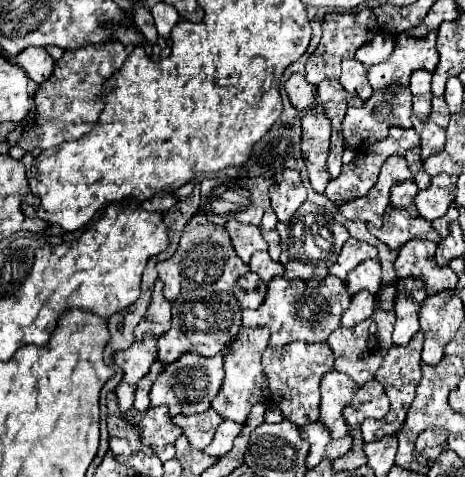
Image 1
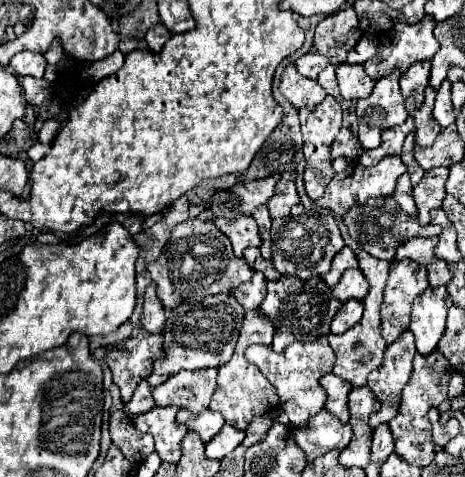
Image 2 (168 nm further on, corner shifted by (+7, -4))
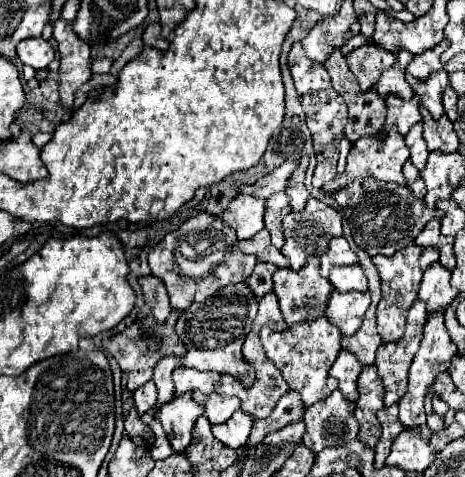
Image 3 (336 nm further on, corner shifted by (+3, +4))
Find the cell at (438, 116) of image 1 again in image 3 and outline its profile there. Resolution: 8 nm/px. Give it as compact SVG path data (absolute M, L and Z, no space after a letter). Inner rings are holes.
M441 70L441 72L429 74L429 78L427 78L425 82L419 82L419 80L415 80L413 76L407 74L407 80L409 80L413 92L419 96L421 106L425 106L425 108L431 112L431 116L433 116L435 120L439 120L439 118L445 114L443 104L441 104L441 96L443 96L443 90L445 90L447 84L449 84L449 82L447 82L447 72Z

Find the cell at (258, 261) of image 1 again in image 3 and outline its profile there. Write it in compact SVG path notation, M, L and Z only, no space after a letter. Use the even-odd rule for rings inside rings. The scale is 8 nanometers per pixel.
M265 230L257 232L249 240L241 240L239 248L245 254L257 256L259 262L271 262L271 264L277 264L279 268L289 268L289 260L277 248L273 248L273 244L269 242L269 232L265 232Z

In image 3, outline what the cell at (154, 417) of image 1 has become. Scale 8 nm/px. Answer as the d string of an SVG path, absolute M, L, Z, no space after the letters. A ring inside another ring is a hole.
M183 394L173 398L169 404L163 404L155 412L155 420L161 422L171 448L175 452L185 452L191 442L191 432L195 428L195 420L203 414L203 406L193 400L191 394Z

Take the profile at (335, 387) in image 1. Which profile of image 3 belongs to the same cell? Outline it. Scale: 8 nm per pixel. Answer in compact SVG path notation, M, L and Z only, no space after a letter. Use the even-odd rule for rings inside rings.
M341 350L335 364L331 366L329 376L333 376L339 382L339 390L345 396L345 400L357 402L357 398L359 398L357 396L357 378L361 374L361 368L363 366L357 362L357 358L347 350Z

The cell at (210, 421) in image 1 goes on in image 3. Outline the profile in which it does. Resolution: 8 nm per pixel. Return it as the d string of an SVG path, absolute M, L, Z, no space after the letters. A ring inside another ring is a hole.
M193 392L193 398L197 402L201 402L201 406L205 408L205 416L209 418L209 422L215 426L215 424L221 424L225 420L231 418L231 414L235 410L239 410L239 398L231 396L231 398L225 398L225 396L219 396L219 394L209 394L209 396L203 396L201 392Z

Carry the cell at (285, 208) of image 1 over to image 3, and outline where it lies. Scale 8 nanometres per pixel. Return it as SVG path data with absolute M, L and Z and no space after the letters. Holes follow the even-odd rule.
M297 170L289 178L289 184L285 186L285 194L289 196L289 206L293 208L293 212L299 212L309 198L309 192L303 184L303 178L305 178L305 170Z

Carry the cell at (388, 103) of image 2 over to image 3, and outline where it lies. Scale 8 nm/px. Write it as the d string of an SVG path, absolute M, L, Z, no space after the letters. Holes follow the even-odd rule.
M399 50L395 56L397 56L397 62L381 74L381 80L377 82L375 92L381 92L383 98L393 94L393 96L399 96L401 100L411 100L415 96L415 92L411 90L411 86L405 80L405 68L411 62L413 54L409 54L407 50Z

